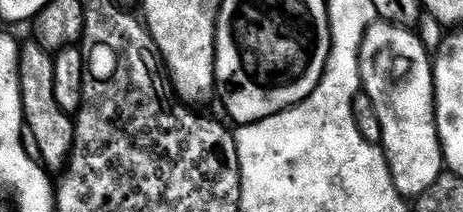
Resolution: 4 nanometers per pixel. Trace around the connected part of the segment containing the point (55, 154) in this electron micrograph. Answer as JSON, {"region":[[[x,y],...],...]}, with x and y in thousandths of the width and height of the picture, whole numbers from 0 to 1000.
{"region":[[[71,184],[48,198],[41,236],[41,387],[45,392],[45,486],[50,561],[63,613],[63,646],[76,660],[84,698],[82,736],[104,802],[134,802],[153,731],[162,670],[162,580],[156,538],[143,533],[123,486],[123,448],[114,429],[114,316],[119,278],[97,222],[89,222]]]}

